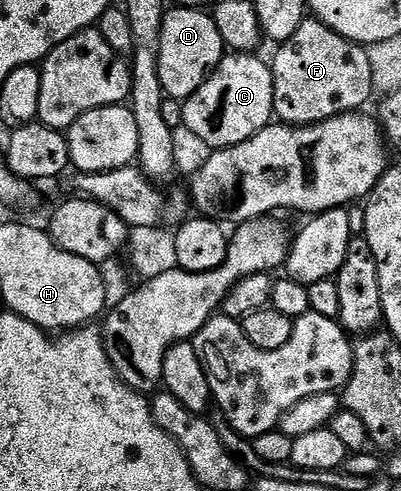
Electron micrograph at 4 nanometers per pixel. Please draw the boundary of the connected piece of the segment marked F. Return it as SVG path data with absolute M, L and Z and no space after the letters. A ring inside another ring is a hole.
M314 16L305 17L303 24L290 36L290 40L279 43L276 59L271 59L274 80L274 114L281 123L289 126L313 126L340 114L360 112L368 101L373 101L371 88L370 56L359 42L351 42L322 24Z

